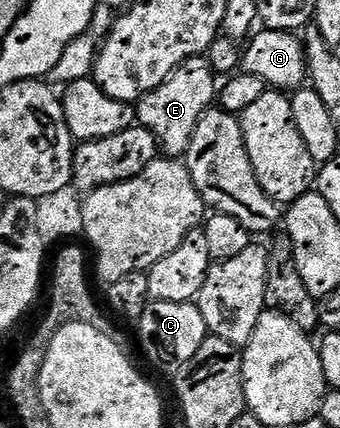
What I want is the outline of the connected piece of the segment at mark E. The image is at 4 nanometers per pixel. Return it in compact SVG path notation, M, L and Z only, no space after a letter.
M207 56L191 57L164 80L162 87L150 91L135 102L136 121L139 128L149 129L155 135L159 148L163 152L165 149L169 158L180 159L187 154L202 115L206 115L217 101L218 74L212 70Z

